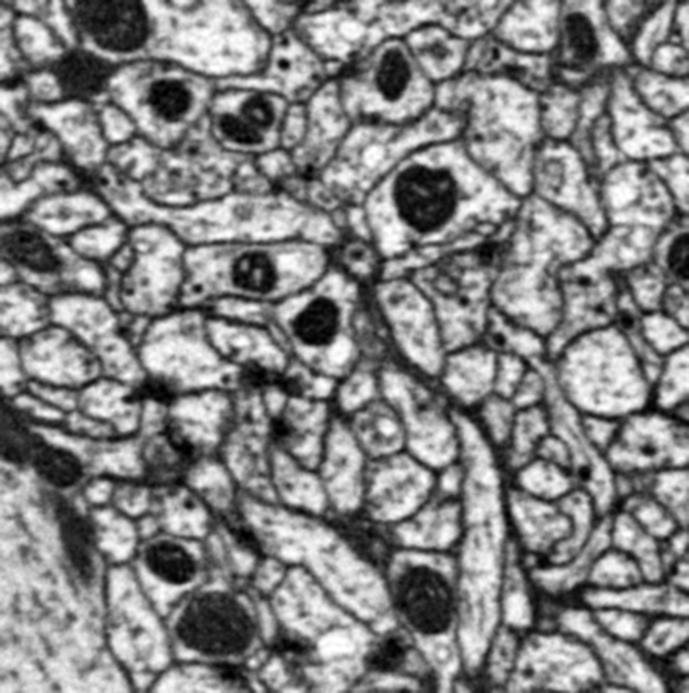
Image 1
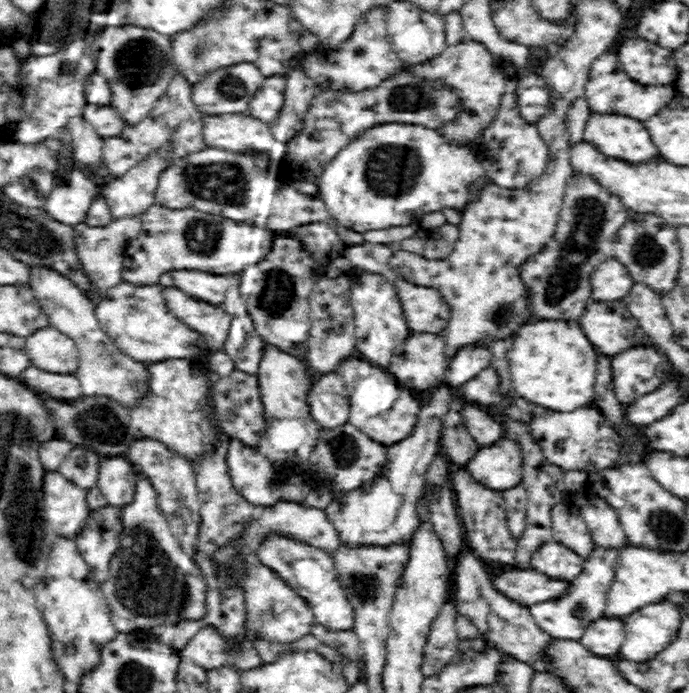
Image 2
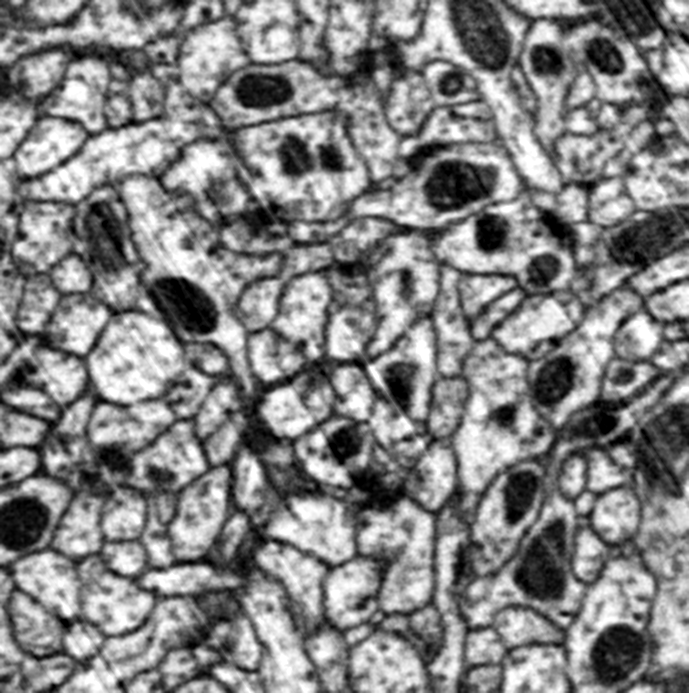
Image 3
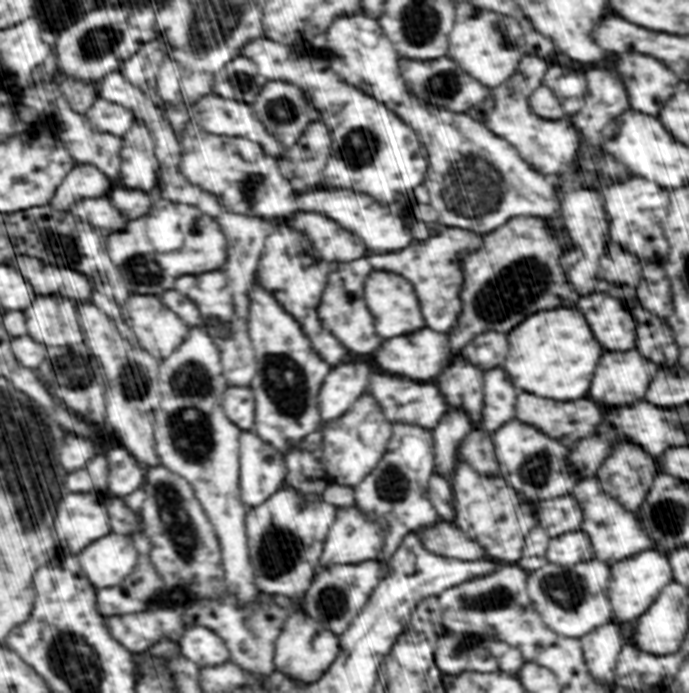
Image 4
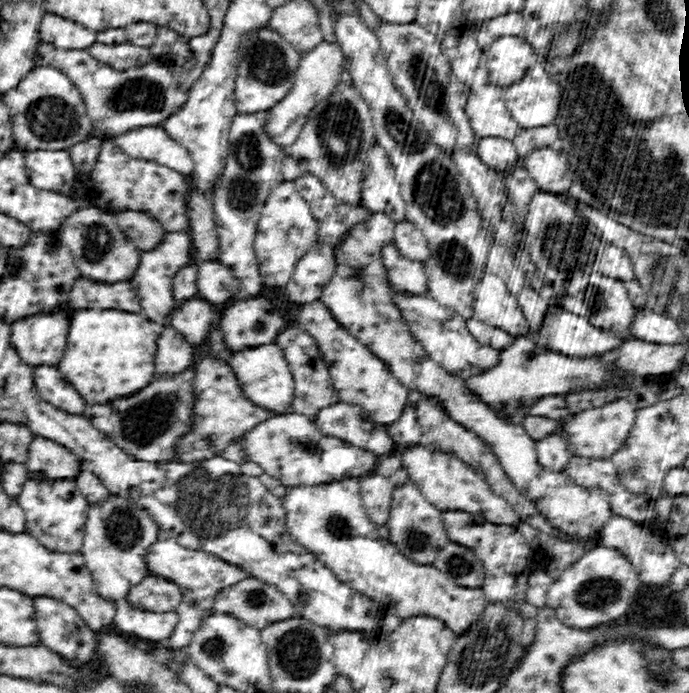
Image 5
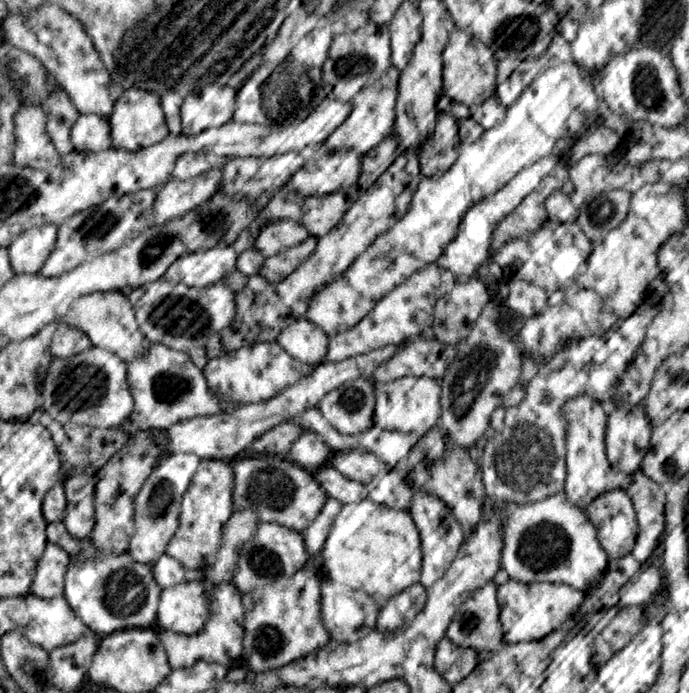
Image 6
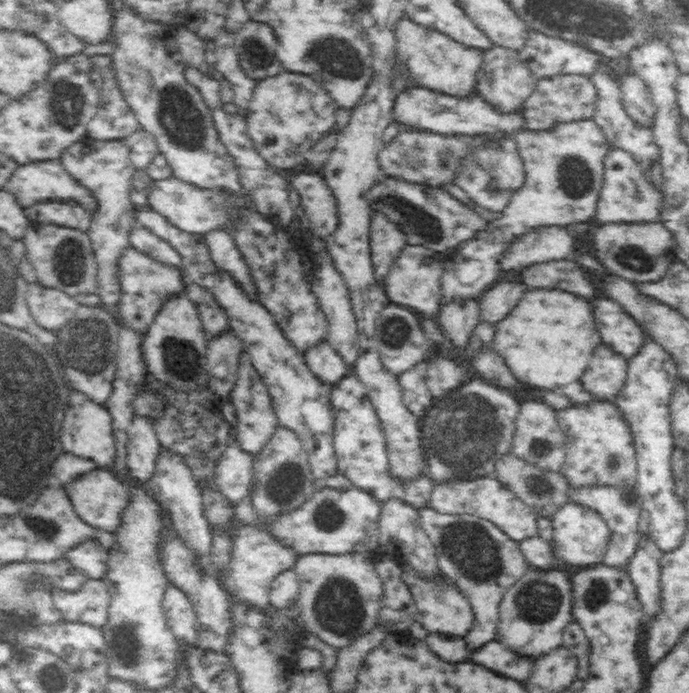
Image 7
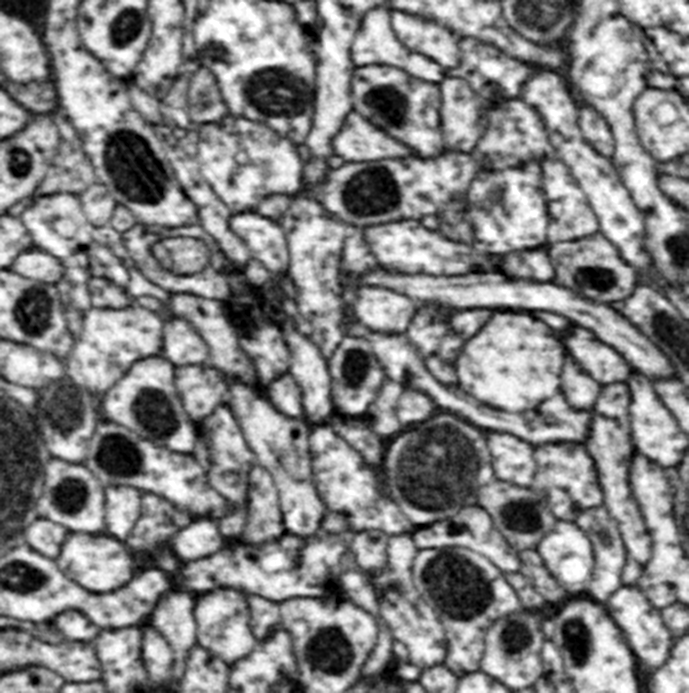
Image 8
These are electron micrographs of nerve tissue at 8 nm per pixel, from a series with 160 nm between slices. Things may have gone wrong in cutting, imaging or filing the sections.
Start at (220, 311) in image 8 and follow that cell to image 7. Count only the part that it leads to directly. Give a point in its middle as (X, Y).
(222, 248)

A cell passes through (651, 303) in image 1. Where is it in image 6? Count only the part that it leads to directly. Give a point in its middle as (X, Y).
(476, 624)

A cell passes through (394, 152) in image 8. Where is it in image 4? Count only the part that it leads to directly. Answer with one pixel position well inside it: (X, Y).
(548, 146)

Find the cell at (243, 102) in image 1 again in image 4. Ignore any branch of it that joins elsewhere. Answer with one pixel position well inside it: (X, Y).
(240, 79)

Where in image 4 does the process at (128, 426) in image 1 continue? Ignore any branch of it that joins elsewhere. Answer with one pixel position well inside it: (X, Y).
(53, 320)

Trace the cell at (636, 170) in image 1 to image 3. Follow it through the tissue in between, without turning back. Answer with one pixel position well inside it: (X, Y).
(101, 232)

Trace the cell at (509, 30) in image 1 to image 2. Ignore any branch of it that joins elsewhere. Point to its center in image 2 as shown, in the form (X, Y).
(517, 20)

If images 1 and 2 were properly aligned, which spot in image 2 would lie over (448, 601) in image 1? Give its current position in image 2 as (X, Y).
(382, 586)

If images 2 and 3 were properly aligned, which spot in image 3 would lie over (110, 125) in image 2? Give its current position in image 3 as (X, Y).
(578, 125)

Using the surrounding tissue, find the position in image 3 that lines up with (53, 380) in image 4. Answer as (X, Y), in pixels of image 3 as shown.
(635, 380)

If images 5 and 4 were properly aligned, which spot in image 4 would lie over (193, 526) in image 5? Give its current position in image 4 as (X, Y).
(499, 164)

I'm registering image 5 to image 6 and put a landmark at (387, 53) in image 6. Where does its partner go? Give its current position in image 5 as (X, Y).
(608, 343)

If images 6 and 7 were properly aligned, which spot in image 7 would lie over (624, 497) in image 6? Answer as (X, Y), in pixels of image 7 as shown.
(542, 88)

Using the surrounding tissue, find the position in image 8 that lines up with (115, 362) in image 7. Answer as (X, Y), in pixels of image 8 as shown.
(83, 419)

